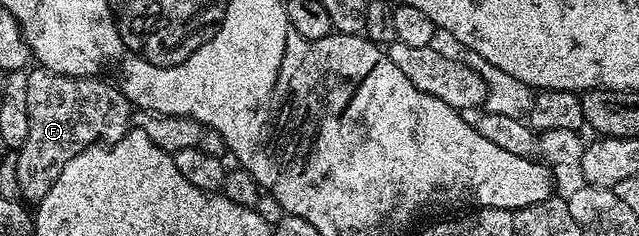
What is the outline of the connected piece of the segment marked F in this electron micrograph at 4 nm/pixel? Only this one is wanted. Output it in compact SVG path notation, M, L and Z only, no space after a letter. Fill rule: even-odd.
M43 67L34 69L28 73L26 83L26 111L30 111L30 131L26 134L26 143L22 143L17 152L17 181L20 188L19 196L25 202L39 203L46 191L54 187L54 179L62 175L62 167L66 167L66 163L70 163L74 155L97 143L113 145L128 134L134 106L111 80L100 77L71 77Z

